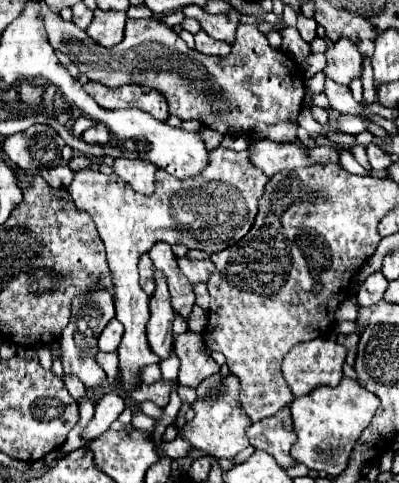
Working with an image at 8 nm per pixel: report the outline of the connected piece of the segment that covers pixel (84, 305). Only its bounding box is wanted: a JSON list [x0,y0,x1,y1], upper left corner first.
[61,290,115,388]

